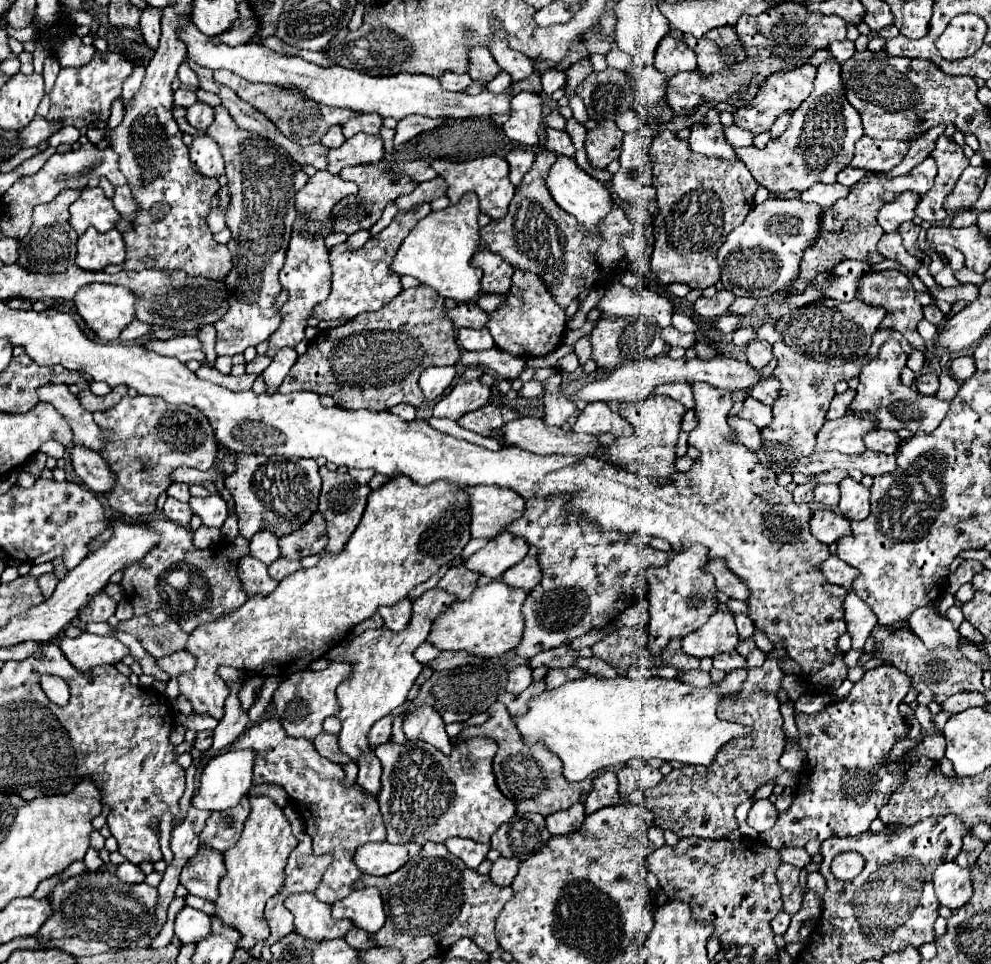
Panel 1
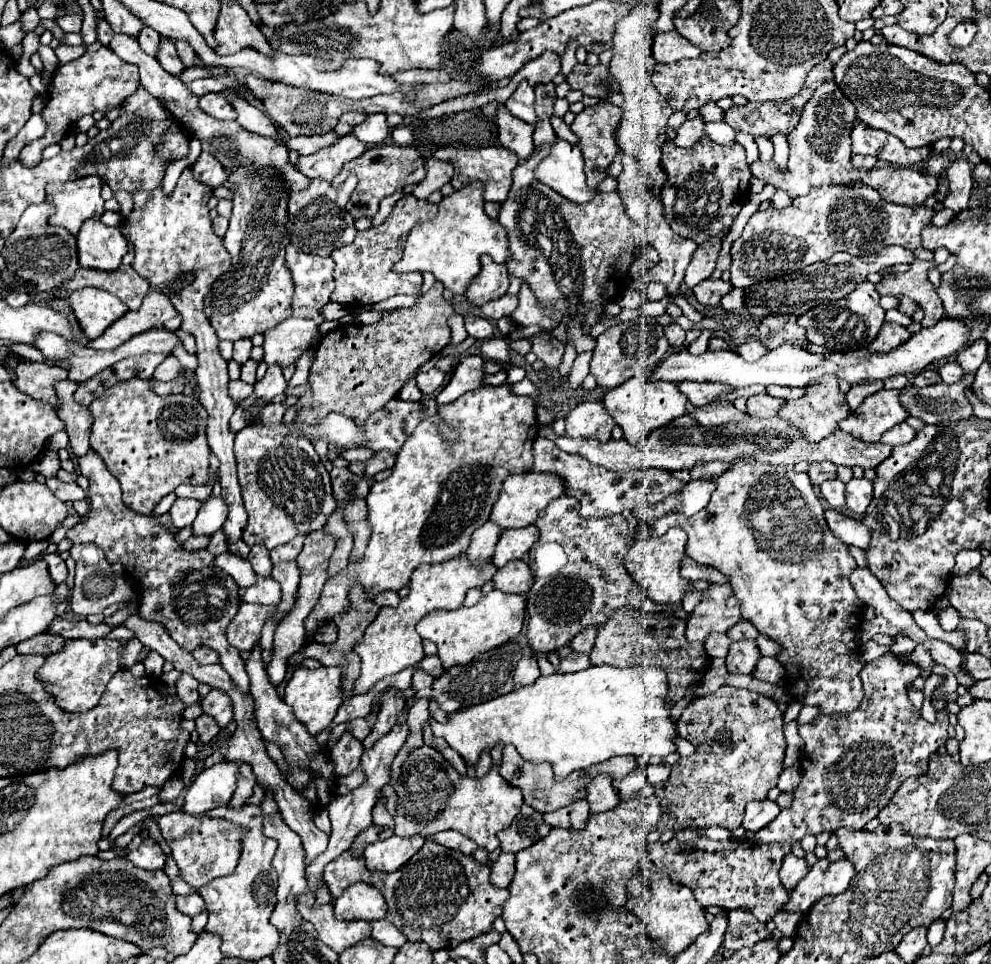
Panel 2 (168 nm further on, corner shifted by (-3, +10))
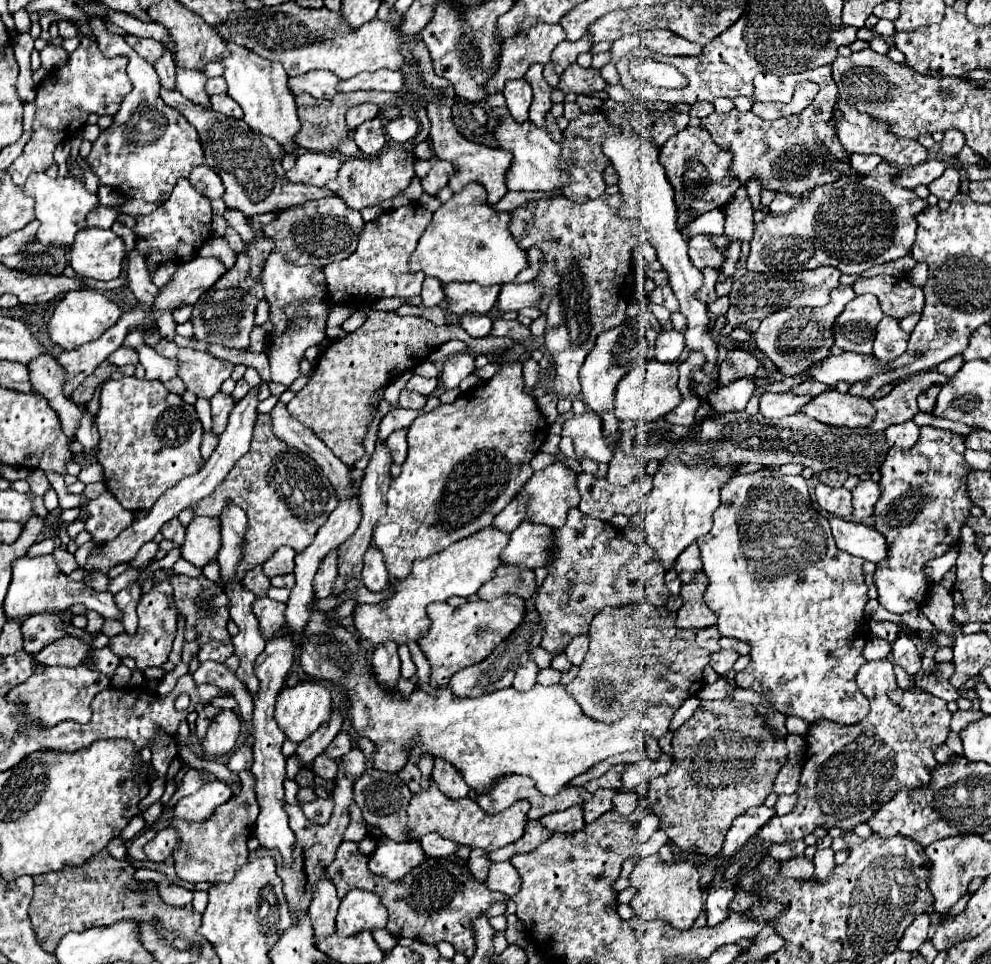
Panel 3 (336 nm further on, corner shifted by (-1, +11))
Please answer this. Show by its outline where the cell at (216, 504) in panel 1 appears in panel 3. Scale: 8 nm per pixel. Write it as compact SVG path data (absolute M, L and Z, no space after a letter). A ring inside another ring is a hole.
M195 517L187 525L185 543L181 547L183 559L195 567L205 567L213 557L217 557L221 541L221 519L219 517Z

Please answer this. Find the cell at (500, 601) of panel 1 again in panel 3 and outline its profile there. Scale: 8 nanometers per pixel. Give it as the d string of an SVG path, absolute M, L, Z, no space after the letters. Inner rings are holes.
M511 595L509 597L497 597L493 601L469 601L469 603L461 605L461 607L451 607L447 603L431 603L427 607L427 615L431 619L431 629L417 643L419 643L421 651L425 653L425 657L431 663L431 685L443 687L443 685L449 683L449 679L457 671L461 671L461 669L465 669L465 667L469 667L469 665L473 665L477 661L483 661L505 637L509 637L511 631L515 631L515 627L523 621L525 603L523 603L523 599L511 597Z

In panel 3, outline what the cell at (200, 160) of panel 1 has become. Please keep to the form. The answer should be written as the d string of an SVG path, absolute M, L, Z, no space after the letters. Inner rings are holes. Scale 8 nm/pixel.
M207 165L195 167L191 171L191 175L189 175L189 181L201 195L205 195L209 199L217 199L225 191L225 187L223 187L221 179L217 177L217 173L211 167L207 167Z

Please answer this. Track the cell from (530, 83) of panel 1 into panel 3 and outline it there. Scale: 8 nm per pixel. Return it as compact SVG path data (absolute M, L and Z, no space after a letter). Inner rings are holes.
M587 35L581 37L577 43L569 43L569 41L559 43L559 45L553 49L553 53L551 53L551 63L553 63L555 73L561 75L561 73L565 71L565 67L567 67L569 63L575 63L577 55L589 51L591 45L593 45L593 43L587 39Z

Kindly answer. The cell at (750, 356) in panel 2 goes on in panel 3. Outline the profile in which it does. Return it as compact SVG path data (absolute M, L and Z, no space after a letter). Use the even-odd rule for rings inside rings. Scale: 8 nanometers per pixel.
M731 349L727 353L727 359L719 367L719 381L721 385L729 385L731 381L755 373L759 367L759 361L747 351L747 349Z

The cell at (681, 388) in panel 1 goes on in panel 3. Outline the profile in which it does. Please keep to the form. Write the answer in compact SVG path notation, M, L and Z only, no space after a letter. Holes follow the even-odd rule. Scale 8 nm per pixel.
M743 377L743 379L729 383L727 387L715 389L715 393L711 393L711 397L707 397L707 401L713 407L713 411L717 411L717 413L743 411L745 405L749 403L749 399L753 397L753 393L755 393L755 379Z

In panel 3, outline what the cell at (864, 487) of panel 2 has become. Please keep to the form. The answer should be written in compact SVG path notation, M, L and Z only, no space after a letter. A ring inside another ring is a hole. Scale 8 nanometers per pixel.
M859 481L859 485L853 489L853 517L857 521L867 519L873 513L873 505L879 497L881 491L875 481Z

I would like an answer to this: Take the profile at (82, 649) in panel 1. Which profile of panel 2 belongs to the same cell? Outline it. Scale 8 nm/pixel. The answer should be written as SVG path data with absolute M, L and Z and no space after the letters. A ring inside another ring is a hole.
M73 640L65 642L65 650L51 654L37 670L37 680L45 684L45 690L55 698L55 704L65 712L87 712L99 704L105 684L121 668L119 656L123 646L117 640Z

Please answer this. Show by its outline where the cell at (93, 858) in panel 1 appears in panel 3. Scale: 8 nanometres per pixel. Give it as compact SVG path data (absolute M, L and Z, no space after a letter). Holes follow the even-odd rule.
M133 817L133 819L127 823L127 827L119 833L119 839L121 839L121 841L131 841L135 835L139 835L139 833L143 831L143 827L145 827L145 821L143 821L141 817Z

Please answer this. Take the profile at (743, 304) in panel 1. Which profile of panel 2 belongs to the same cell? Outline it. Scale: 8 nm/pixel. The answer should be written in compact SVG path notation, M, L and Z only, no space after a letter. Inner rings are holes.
M733 288L729 294L725 294L725 298L721 298L721 304L719 304L719 306L721 306L723 310L727 310L727 312L739 310L739 308L743 308L741 298L743 298L741 288Z

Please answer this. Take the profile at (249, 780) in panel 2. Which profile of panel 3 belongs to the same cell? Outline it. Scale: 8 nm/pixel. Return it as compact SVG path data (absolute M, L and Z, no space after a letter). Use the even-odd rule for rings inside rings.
M241 745L229 759L227 767L233 773L241 773L241 771L251 771L251 761L253 761L253 753L249 745Z

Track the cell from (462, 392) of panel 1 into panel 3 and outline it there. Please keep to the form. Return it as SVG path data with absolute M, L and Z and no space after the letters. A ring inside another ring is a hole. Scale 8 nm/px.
M457 353L445 361L441 381L445 389L457 389L459 383L475 371L475 357L471 353Z

